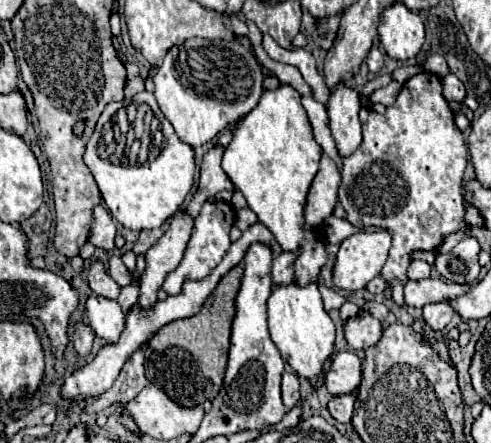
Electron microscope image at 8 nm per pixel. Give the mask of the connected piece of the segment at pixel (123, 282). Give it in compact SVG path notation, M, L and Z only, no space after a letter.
M110 257L110 261L108 261L108 273L110 273L110 277L120 287L126 287L126 285L130 285L134 281L134 275L126 269L126 265L122 263L120 257Z

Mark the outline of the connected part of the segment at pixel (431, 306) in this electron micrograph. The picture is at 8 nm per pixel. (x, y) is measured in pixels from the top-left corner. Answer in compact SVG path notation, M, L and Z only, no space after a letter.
M444 299L440 303L428 303L428 307L422 309L422 317L426 325L430 325L432 329L446 329L448 323L452 321L452 315L454 315L452 299Z

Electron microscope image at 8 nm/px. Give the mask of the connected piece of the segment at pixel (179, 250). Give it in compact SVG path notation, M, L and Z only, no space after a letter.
M178 211L170 223L170 229L160 237L156 245L146 251L146 271L140 277L140 299L142 307L154 305L158 299L156 291L162 287L164 277L178 267L186 243L192 233L194 219L184 211Z

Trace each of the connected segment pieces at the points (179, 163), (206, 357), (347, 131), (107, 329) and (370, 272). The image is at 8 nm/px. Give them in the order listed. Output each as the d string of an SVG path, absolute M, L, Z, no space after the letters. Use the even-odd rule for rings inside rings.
M150 91L138 93L130 101L114 103L112 109L116 109L116 115L112 115L112 113L110 113L110 117L104 115L104 121L100 121L96 125L92 137L86 145L84 163L90 167L110 215L118 223L122 223L128 229L136 229L136 231L160 227L168 217L172 217L180 209L180 205L184 203L186 195L190 193L190 189L194 185L194 169L196 169L194 149L188 143L182 143L178 139L170 121L162 115L154 93L150 93ZM126 143L140 143L140 153L130 157Z
M236 265L220 279L200 313L164 325L146 345L146 379L156 383L174 403L180 403L182 407L196 407L218 395L228 361L230 329L236 309L234 301L240 289L240 281L242 267Z
M340 85L328 101L328 117L330 117L330 131L336 141L338 155L344 159L356 151L356 147L362 143L362 131L360 131L360 97L354 89Z
M92 293L86 301L86 309L88 325L94 329L94 333L108 343L116 343L124 331L124 311L120 309L118 301Z
M388 231L356 233L342 241L332 269L332 283L344 291L364 289L370 279L380 275L390 249Z

